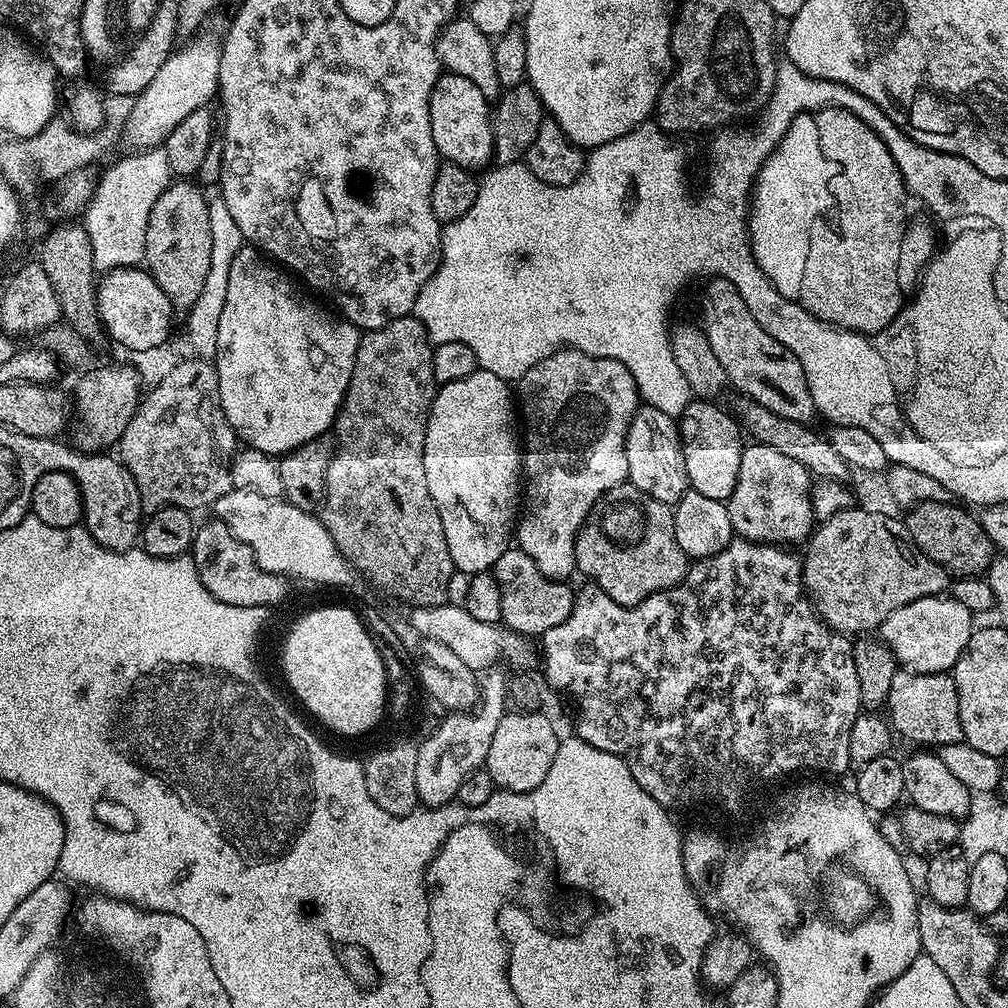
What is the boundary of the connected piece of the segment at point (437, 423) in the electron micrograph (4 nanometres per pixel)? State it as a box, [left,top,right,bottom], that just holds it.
[424,370,522,574]

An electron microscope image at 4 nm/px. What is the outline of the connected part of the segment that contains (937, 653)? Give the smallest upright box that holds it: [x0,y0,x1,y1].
[878,594,974,672]

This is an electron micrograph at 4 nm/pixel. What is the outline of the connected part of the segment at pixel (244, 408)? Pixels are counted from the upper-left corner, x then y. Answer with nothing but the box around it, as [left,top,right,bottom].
[214,248,362,458]

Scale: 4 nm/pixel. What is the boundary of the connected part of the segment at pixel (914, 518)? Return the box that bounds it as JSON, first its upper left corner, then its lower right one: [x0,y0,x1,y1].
[903,500,994,578]

